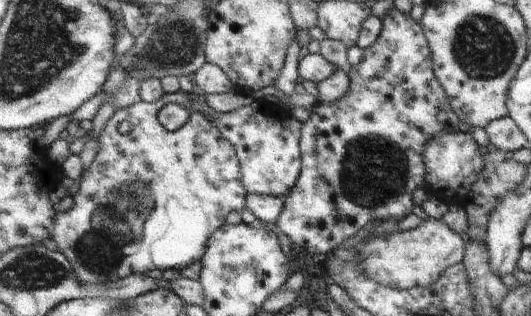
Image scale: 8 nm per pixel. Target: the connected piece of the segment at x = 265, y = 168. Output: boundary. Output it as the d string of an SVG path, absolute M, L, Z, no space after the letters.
M200 94L202 106L216 120L216 128L234 146L242 164L242 186L248 196L278 196L286 198L296 186L304 160L302 160L302 132L304 122L298 122L282 104L266 104L256 100L252 106L240 108L230 114L218 114L208 108L206 98Z

